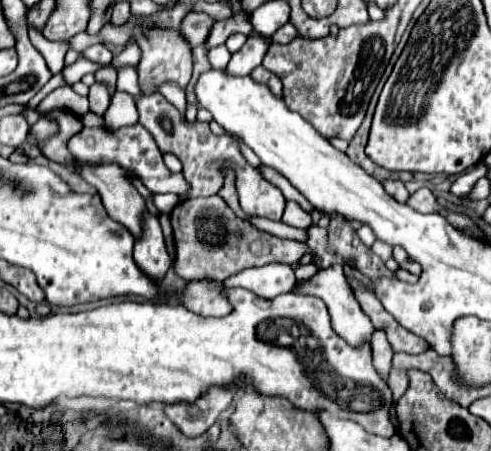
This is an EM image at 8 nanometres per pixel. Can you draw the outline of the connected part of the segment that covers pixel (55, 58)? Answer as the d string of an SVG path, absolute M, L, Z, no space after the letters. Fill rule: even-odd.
M29 29L29 39L31 39L31 43L41 51L41 55L45 57L49 71L51 71L53 75L57 75L57 73L63 69L63 57L65 57L69 45L67 45L65 41L63 41L63 43L51 43L51 41L43 39L41 33L35 31L35 29Z

